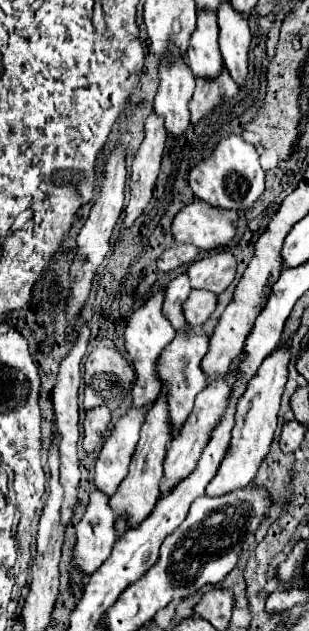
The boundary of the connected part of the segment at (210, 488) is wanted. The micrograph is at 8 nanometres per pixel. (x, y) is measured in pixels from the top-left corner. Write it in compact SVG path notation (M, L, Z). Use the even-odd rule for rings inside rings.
M286 340L286 342L278 344L278 348L262 362L260 370L256 372L256 378L252 378L252 382L248 382L248 390L240 396L240 402L236 406L236 426L232 430L228 456L222 460L216 476L206 486L208 496L220 496L220 494L232 492L254 480L260 462L266 458L270 444L272 444L272 432L276 428L276 416L278 416L284 384L288 380L290 360L292 360L290 340Z

